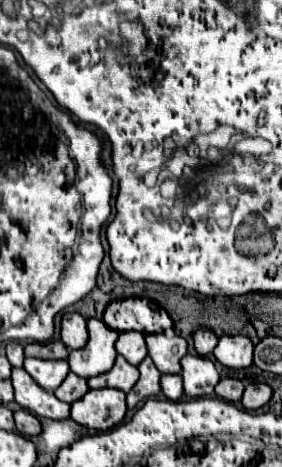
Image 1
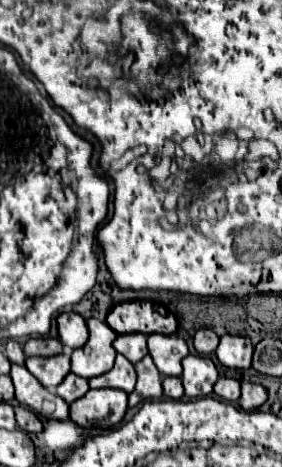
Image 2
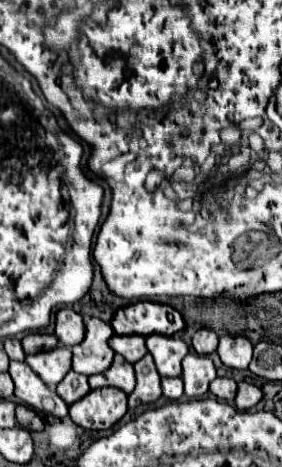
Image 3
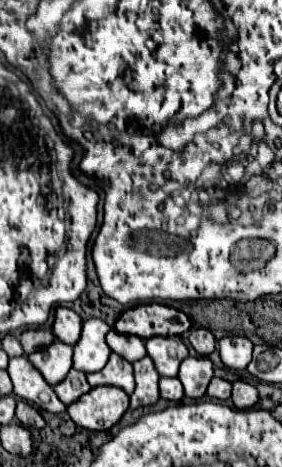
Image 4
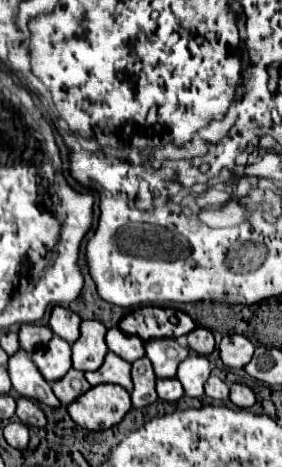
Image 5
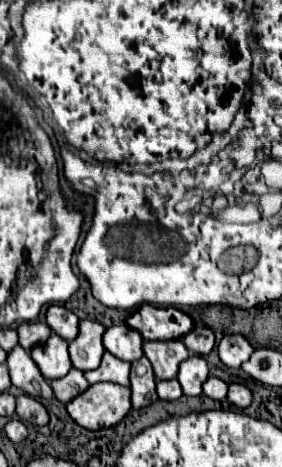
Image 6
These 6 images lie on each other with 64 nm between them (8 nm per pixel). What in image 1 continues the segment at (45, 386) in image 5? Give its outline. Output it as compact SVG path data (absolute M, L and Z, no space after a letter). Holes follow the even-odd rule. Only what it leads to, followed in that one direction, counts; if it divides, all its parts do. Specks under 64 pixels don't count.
M12 368L12 386L16 392L16 402L24 410L28 410L36 416L52 418L52 420L70 418L70 404L64 404L54 394L40 388L32 380L32 376L28 376L24 372L24 368Z

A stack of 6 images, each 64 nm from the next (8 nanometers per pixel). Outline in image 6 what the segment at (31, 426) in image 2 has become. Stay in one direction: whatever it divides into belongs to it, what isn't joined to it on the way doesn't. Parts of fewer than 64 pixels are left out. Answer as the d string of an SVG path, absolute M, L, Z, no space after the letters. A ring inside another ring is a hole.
M20 394L16 398L16 414L20 420L26 420L36 426L48 424L48 410L36 398L32 398L28 394Z

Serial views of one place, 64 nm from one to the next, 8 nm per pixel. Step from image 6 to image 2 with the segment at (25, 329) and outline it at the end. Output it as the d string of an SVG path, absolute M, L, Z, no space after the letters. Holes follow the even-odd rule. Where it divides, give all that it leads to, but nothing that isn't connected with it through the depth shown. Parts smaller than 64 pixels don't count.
M40 336L40 338L30 338L24 342L26 356L54 356L60 352L62 352L62 342L58 338Z

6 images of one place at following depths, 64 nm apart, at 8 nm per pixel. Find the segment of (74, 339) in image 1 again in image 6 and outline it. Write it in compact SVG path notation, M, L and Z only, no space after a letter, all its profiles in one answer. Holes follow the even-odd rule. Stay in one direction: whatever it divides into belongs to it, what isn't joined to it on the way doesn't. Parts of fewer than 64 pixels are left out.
M52 304L46 312L46 320L48 320L48 326L58 334L62 336L64 340L72 342L76 336L78 336L78 316L74 312L70 312L68 308L64 306L58 306L58 304Z

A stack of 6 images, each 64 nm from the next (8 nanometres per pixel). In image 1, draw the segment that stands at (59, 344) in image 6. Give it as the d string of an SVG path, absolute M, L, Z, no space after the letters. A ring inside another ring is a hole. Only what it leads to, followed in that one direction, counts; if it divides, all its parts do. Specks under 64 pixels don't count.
M26 358L24 370L48 392L54 392L64 376L70 372L68 360L40 360L40 358Z

